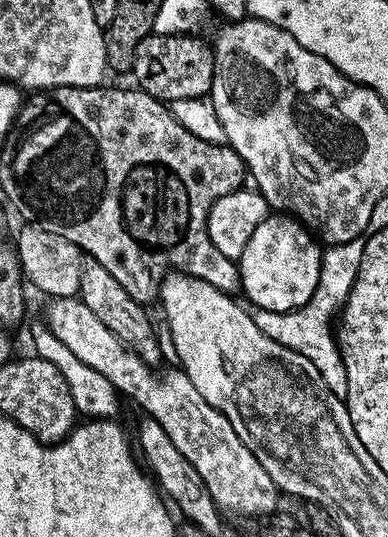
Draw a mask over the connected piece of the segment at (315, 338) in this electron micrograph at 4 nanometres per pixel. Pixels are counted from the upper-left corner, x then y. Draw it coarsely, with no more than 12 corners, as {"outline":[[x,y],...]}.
{"outline":[[364,239],[323,248],[320,280],[295,311],[255,312],[258,329],[302,353],[326,389],[348,394],[334,316]]}

